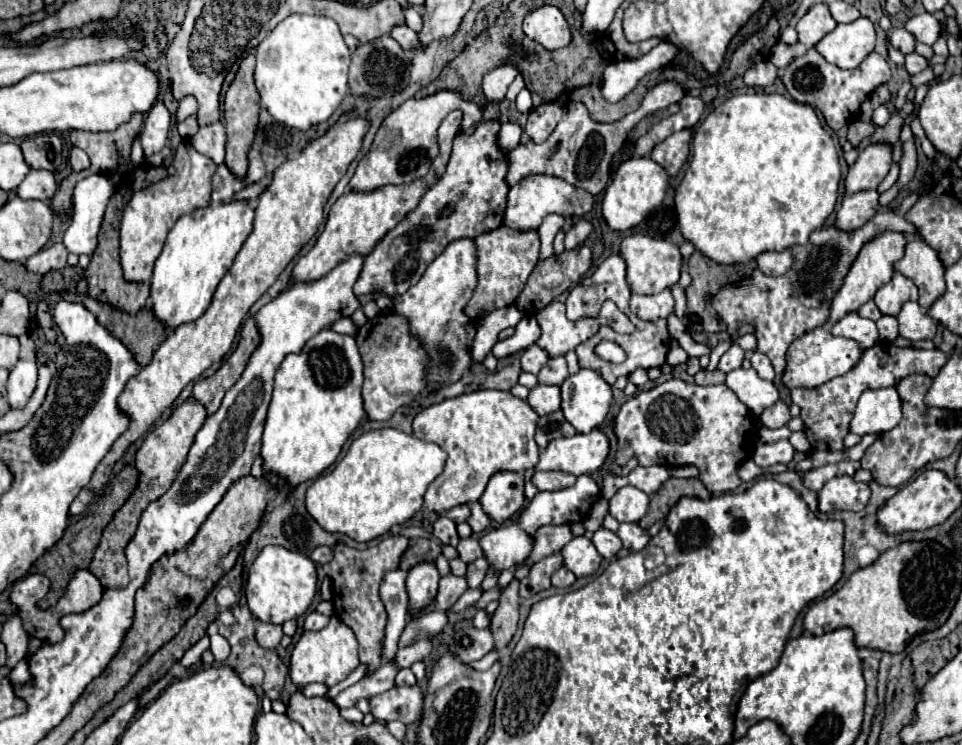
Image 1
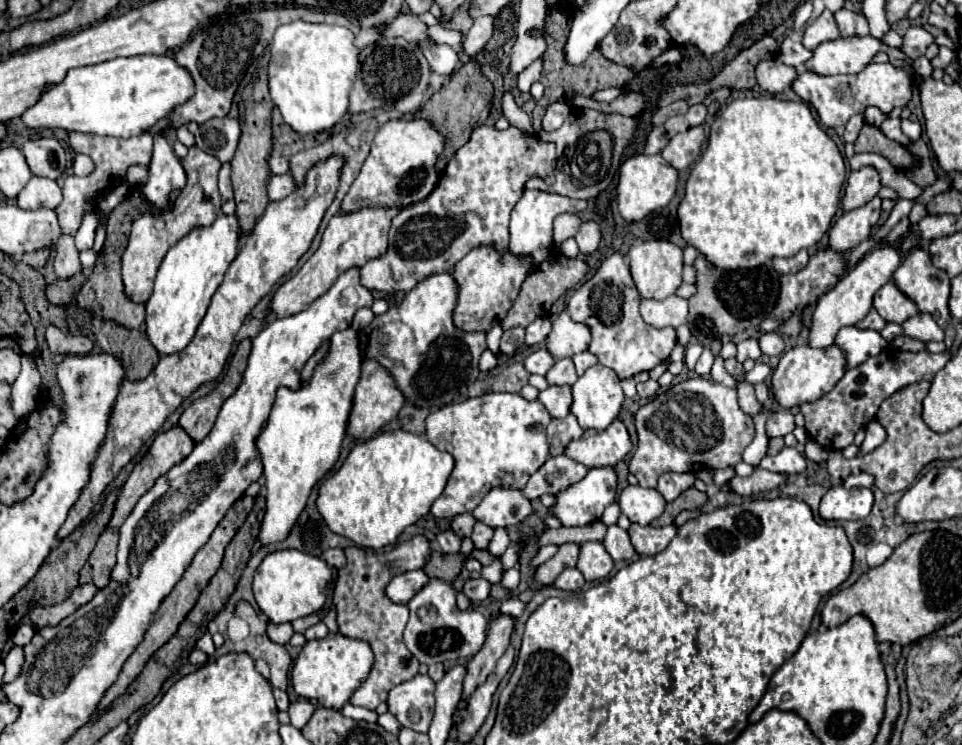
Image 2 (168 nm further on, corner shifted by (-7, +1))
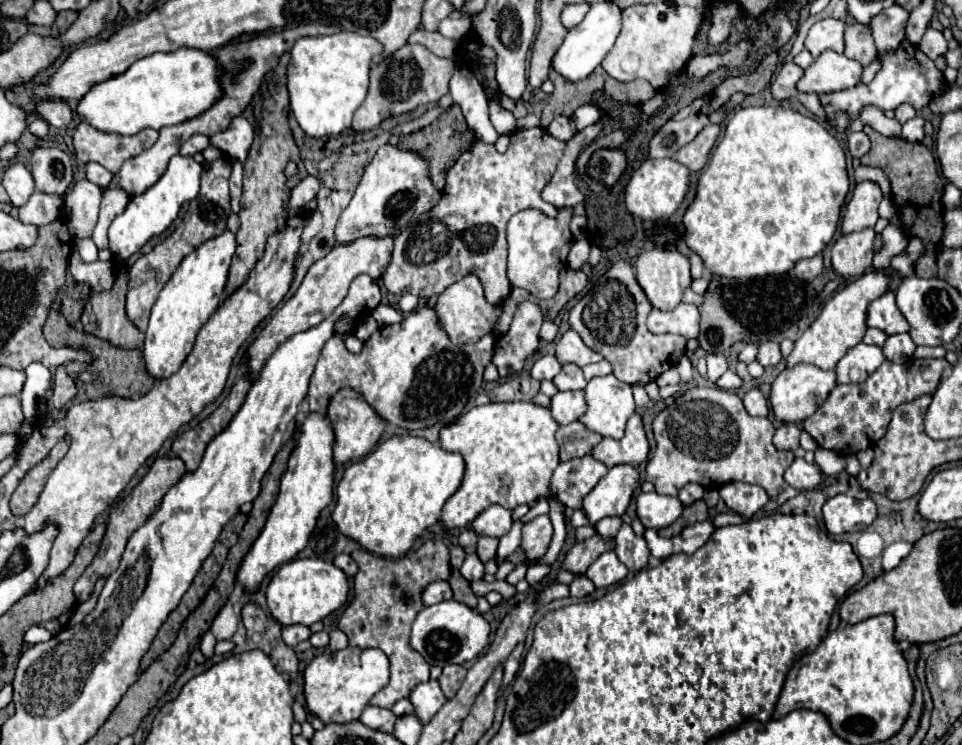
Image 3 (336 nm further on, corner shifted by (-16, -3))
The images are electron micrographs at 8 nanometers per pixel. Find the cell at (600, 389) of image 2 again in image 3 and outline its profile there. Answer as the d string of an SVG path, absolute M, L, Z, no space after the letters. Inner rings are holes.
M608 374L592 378L584 392L588 408L580 422L600 436L620 440L626 420L634 414L636 408L632 398L632 386L620 382L614 374Z

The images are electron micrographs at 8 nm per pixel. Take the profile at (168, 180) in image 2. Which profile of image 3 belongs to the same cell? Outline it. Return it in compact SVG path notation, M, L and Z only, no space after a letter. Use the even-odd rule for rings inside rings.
M178 156L170 158L164 176L144 194L132 196L128 208L112 222L108 232L112 254L120 260L126 260L134 252L138 252L144 246L144 242L148 242L152 236L162 234L178 218L182 204L186 200L196 198L200 190L200 172L202 172L202 166L194 162L194 158L178 158Z

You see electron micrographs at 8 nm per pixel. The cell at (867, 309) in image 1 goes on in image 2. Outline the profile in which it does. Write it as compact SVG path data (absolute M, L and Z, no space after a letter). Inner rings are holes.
M871 310L857 326L863 328L863 330L875 330L875 332L881 332L881 330L885 328L885 324L887 324L887 322L885 322L875 310Z

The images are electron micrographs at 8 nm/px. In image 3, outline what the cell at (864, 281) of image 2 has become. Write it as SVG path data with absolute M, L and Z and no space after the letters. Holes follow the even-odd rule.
M870 270L864 272L860 278L854 278L852 282L848 280L842 290L838 290L822 308L820 316L810 324L810 328L796 340L796 346L792 354L786 358L788 366L794 366L798 362L814 364L824 370L836 368L838 360L844 356L844 352L858 342L862 342L864 332L866 332L866 318L868 318L868 306L886 290L890 288L892 276L886 270Z

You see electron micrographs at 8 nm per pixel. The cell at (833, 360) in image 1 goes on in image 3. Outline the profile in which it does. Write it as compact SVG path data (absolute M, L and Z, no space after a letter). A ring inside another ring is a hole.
M796 364L778 374L770 392L770 410L780 422L802 422L812 416L828 398L832 388L836 386L836 372L822 370L814 364Z

